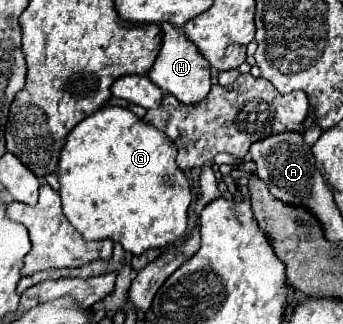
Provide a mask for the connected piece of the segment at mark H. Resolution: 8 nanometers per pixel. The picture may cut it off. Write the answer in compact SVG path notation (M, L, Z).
M162 24L162 32L164 32L164 40L162 40L162 48L158 52L158 58L152 66L152 70L148 72L148 78L160 86L164 92L176 96L180 102L184 104L196 104L200 100L206 98L206 94L210 92L210 64L208 60L198 52L198 48L180 32L180 28L172 26L172 24Z

